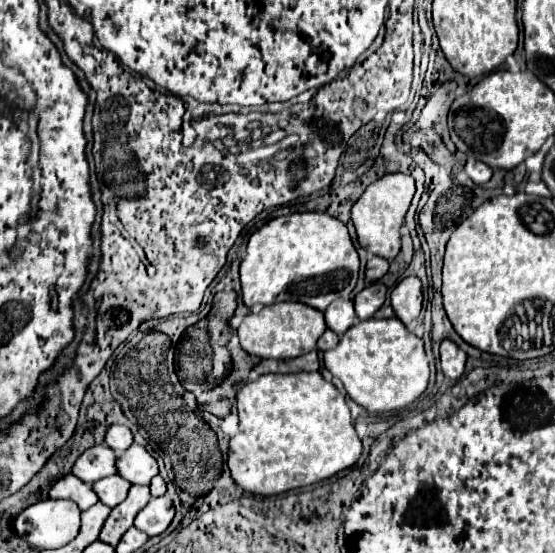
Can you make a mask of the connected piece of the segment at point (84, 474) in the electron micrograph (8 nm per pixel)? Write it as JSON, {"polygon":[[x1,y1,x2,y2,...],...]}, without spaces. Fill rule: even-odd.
{"polygon":[[93,445,79,455,79,459,73,463,71,473,77,475,83,483,93,485,99,479,117,473,115,453,107,445]]}

